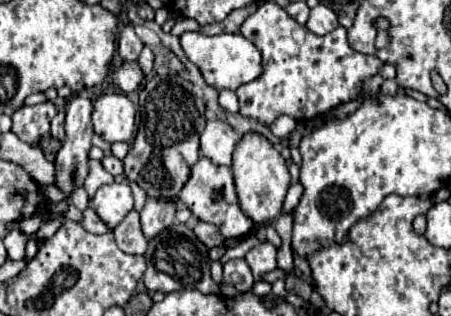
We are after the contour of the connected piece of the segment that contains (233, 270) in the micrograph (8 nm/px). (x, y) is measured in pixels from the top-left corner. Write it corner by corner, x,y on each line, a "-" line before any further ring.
244,258
240,260
230,260
224,264
224,282
232,284
240,292
248,292
254,284
252,270

